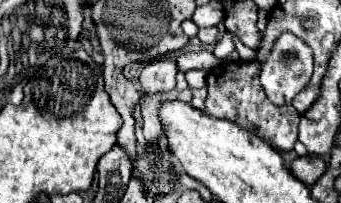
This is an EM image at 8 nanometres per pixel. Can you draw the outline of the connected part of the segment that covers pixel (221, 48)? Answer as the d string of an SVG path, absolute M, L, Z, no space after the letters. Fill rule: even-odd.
M226 30L224 36L222 36L222 40L216 44L214 54L216 54L218 58L226 58L230 52L234 52L234 40L232 40L232 34Z

